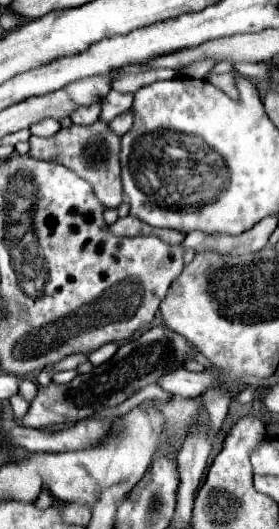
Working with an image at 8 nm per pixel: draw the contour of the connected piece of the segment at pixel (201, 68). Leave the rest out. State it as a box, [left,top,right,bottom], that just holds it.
[185,60,215,78]

